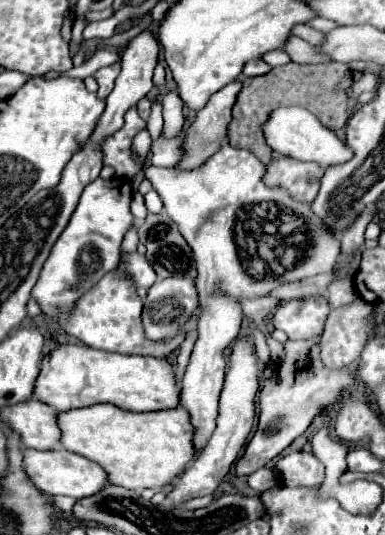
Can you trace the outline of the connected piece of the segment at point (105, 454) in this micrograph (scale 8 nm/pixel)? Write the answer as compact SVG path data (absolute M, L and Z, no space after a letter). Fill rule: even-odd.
M95 404L95 406L81 408L81 410L61 412L59 428L63 432L61 436L63 448L101 464L109 474L109 482L117 486L125 486L129 490L143 490L143 488L159 490L171 484L177 476L181 476L185 466L195 458L193 424L189 424L189 412L185 412L185 408L137 414L137 412L115 408L113 404Z

